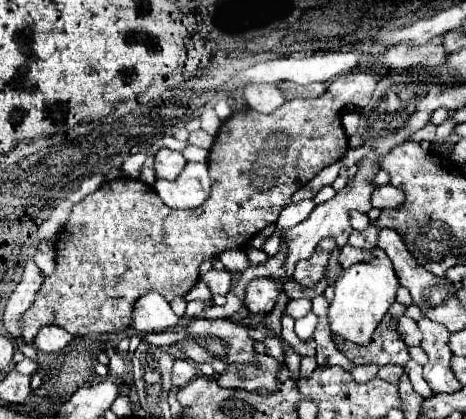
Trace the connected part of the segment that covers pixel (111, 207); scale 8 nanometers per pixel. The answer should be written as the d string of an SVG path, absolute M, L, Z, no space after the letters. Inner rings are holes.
M348 73L348 75L340 75L338 79L334 79L334 81L330 83L330 87L326 89L326 93L320 95L320 97L316 97L316 99L292 99L292 101L286 101L282 107L278 107L278 109L272 111L270 115L256 113L256 111L238 111L238 113L234 113L230 119L226 119L226 121L222 123L222 127L220 127L220 131L218 131L218 135L216 135L216 139L214 139L214 145L212 145L212 149L210 149L208 165L210 165L210 171L216 173L216 181L214 181L210 199L208 199L202 207L186 209L186 211L174 211L174 209L170 209L170 207L166 207L166 205L162 203L162 199L158 197L158 193L156 193L150 185L146 185L146 183L142 183L142 181L138 181L138 179L130 179L130 177L118 177L118 179L106 181L96 193L84 197L80 203L76 203L76 205L72 207L70 217L68 217L68 223L64 225L64 229L62 229L62 231L58 233L58 237L56 237L56 269L54 269L54 273L48 275L48 277L44 277L42 287L40 287L40 291L36 293L34 303L32 303L30 309L22 315L22 339L24 339L24 343L32 343L34 337L36 337L36 333L38 333L44 325L62 327L62 329L66 329L66 331L72 333L72 335L124 333L124 331L130 327L130 323L132 323L134 305L136 305L136 301L138 301L142 295L150 293L150 291L158 291L158 293L164 295L168 301L172 301L174 297L184 297L184 295L196 285L196 281L198 281L198 267L200 267L204 261L208 261L208 259L220 255L220 253L226 251L226 249L246 249L246 247L250 245L250 241L252 241L254 235L258 235L268 223L278 221L280 211L284 209L284 205L290 205L290 203L292 203L292 195L294 195L298 189L302 189L302 187L304 187L312 177L316 177L324 167L328 167L328 165L332 165L332 163L336 163L338 159L344 157L344 153L346 153L346 149L348 149L348 137L346 137L346 131L344 131L342 121L340 121L340 119L342 119L342 113L344 113L348 107L350 107L350 109L354 109L354 107L360 107L360 109L366 107L368 101L370 101L370 97L372 97L372 93L374 93L374 87L376 87L376 83L378 83L380 79L382 79L380 75L372 75L372 73Z

